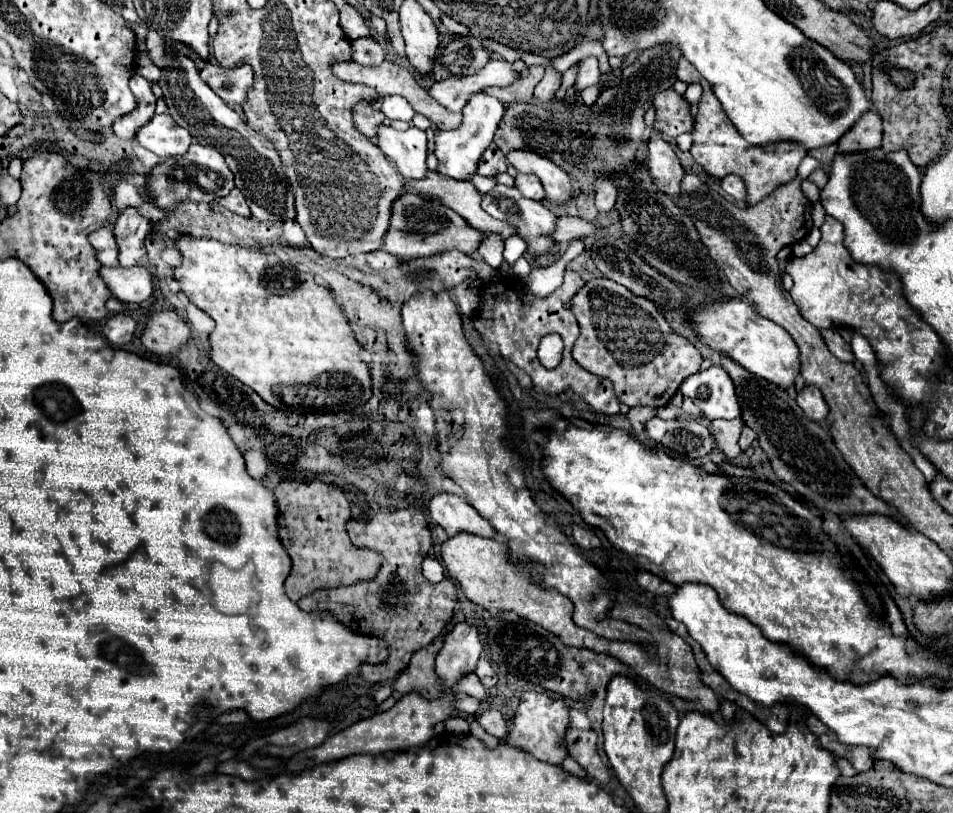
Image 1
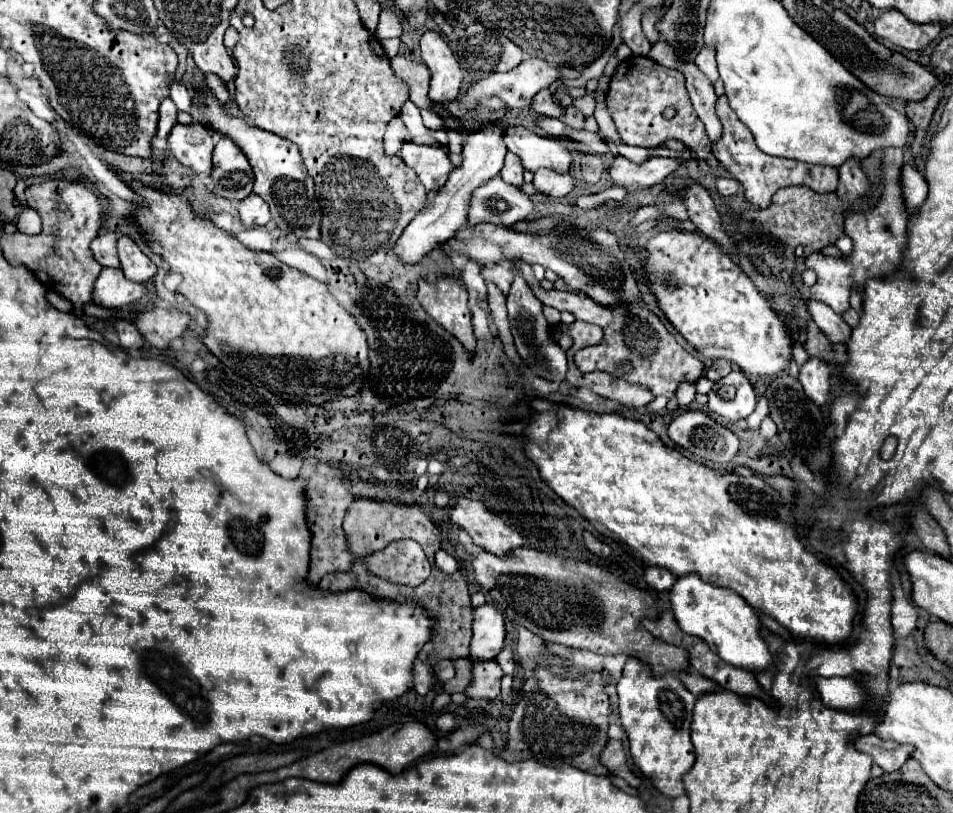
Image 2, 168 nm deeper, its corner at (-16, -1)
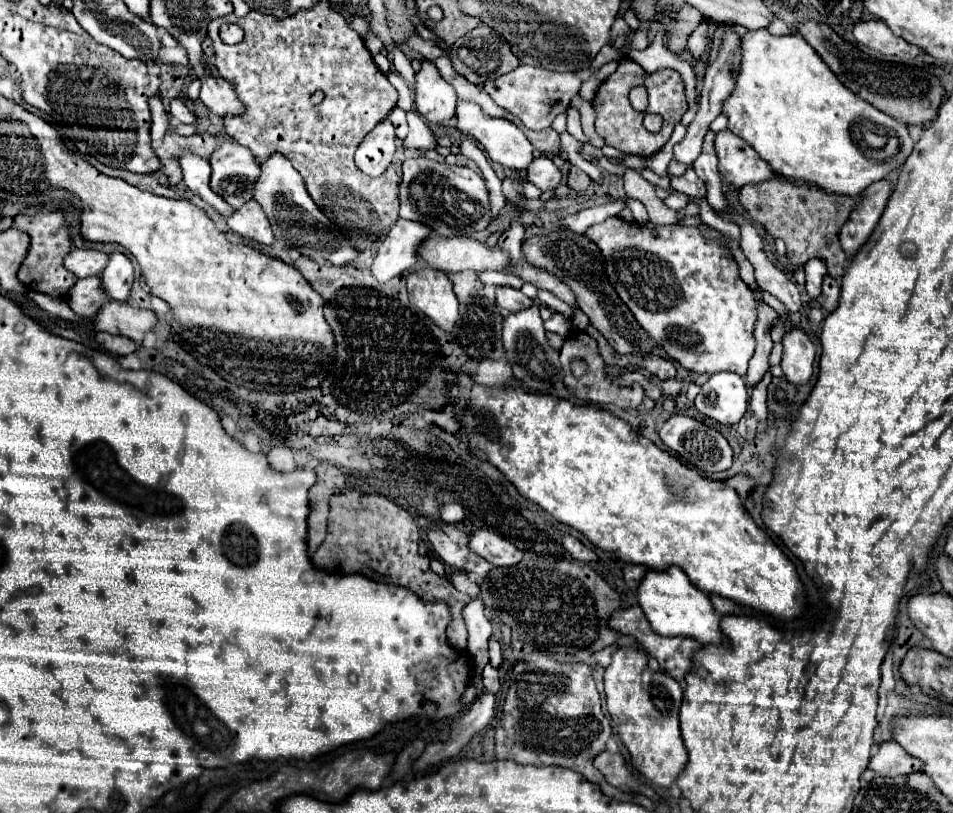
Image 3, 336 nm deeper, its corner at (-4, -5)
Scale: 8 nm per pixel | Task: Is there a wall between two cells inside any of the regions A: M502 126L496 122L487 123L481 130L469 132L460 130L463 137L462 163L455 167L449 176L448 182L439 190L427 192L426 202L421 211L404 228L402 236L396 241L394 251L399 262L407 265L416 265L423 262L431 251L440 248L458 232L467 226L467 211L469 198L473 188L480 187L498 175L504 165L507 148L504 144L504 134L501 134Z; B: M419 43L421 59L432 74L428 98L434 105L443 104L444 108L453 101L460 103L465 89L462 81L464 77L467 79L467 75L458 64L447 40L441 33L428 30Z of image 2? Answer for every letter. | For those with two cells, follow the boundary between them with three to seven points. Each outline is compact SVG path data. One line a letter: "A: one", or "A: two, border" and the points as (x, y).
A: one
B: one

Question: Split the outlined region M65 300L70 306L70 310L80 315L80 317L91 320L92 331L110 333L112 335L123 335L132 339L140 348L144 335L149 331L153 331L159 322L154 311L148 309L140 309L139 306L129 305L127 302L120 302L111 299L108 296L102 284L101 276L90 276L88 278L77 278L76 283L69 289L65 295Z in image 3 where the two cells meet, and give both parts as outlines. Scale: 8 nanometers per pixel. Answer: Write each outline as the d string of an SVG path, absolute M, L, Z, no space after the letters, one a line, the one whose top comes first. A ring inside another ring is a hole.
M101 276L77 278L76 283L65 295L70 310L86 319L93 319L105 303L113 301L102 284Z
M109 301L101 307L95 318L91 319L92 331L123 335L132 339L140 348L144 335L153 331L159 322L154 311L140 309L139 306L129 305L127 302Z

